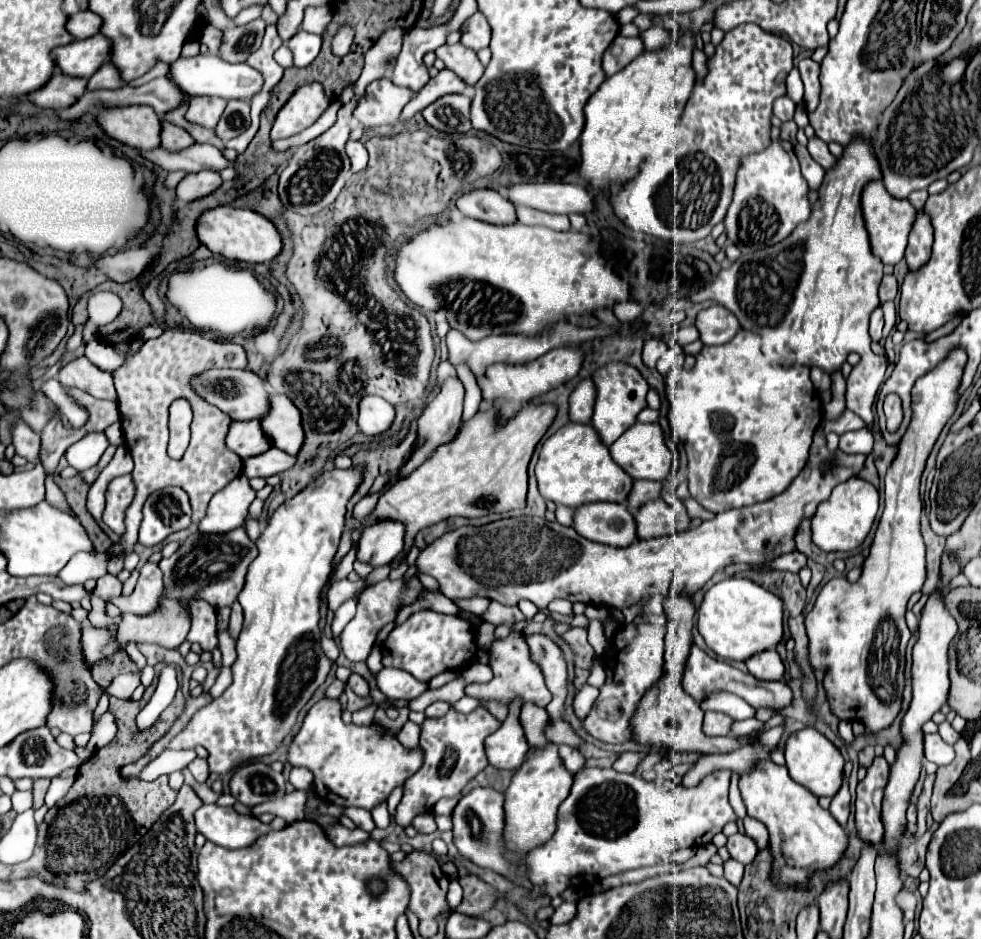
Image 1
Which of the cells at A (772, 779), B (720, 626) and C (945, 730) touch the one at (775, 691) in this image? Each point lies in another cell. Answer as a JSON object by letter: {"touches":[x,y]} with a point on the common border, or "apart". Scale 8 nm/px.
{"A":"apart","B":{"touches":[724,660]},"C":"apart"}

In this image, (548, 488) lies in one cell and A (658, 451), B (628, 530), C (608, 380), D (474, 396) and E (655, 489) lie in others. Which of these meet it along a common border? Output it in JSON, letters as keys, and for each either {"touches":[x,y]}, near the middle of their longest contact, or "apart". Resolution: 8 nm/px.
{"A":{"touches":[619,465]},"B":{"touches":[600,501]},"C":{"touches":[599,435]},"D":"apart","E":{"touches":[629,492]}}

